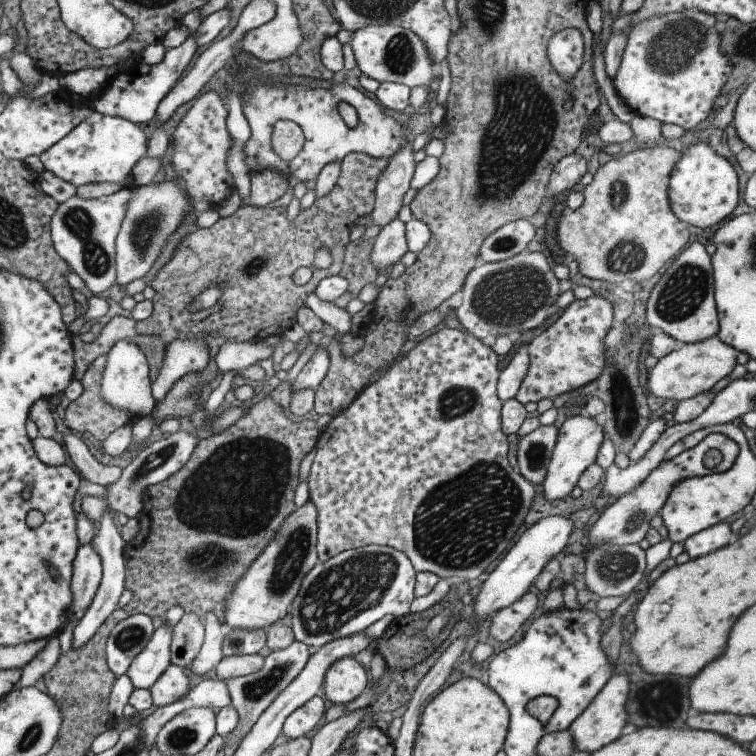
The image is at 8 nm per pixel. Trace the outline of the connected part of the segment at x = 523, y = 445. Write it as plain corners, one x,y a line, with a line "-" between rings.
540,425
519,438
518,470
533,485
544,482
558,436
559,430
555,425

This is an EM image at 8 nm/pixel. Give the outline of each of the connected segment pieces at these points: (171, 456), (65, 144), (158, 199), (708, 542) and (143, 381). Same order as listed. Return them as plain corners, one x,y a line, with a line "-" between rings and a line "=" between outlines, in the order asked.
177,431
174,434
152,442
150,446
146,446
136,457
130,460
122,470
117,481
105,485
107,497
86,496
82,500
81,513
94,524
98,522
107,509
112,513
126,514
128,518
138,516
138,512
142,510
144,494
151,486
164,482
170,478
177,470
190,460
192,451
198,444
198,440
192,434
184,431
=
96,111
39,157
46,171
76,188
92,183
122,183
128,186
126,182
132,182
132,167
145,156
147,146
148,138
142,127
=
175,180
173,184
153,181
148,185
138,186
133,197
128,201
127,213
115,242
116,284
124,286
148,274
160,250
166,244
168,236
181,223
186,210
192,212
191,202
182,190
180,182
=
718,523
685,540
685,551
695,559
730,544
732,530
730,524
=
118,341
107,354
99,393
103,401
114,410
129,411
130,424
152,414
155,400
151,393
149,366
146,355
131,341

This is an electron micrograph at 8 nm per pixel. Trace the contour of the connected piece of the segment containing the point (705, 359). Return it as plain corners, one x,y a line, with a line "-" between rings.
718,335
700,342
682,344
678,349
659,359
649,370
646,389
654,396
668,400
683,401
695,397
697,394
712,390
716,382
730,376
737,364
738,353
733,346
722,342

